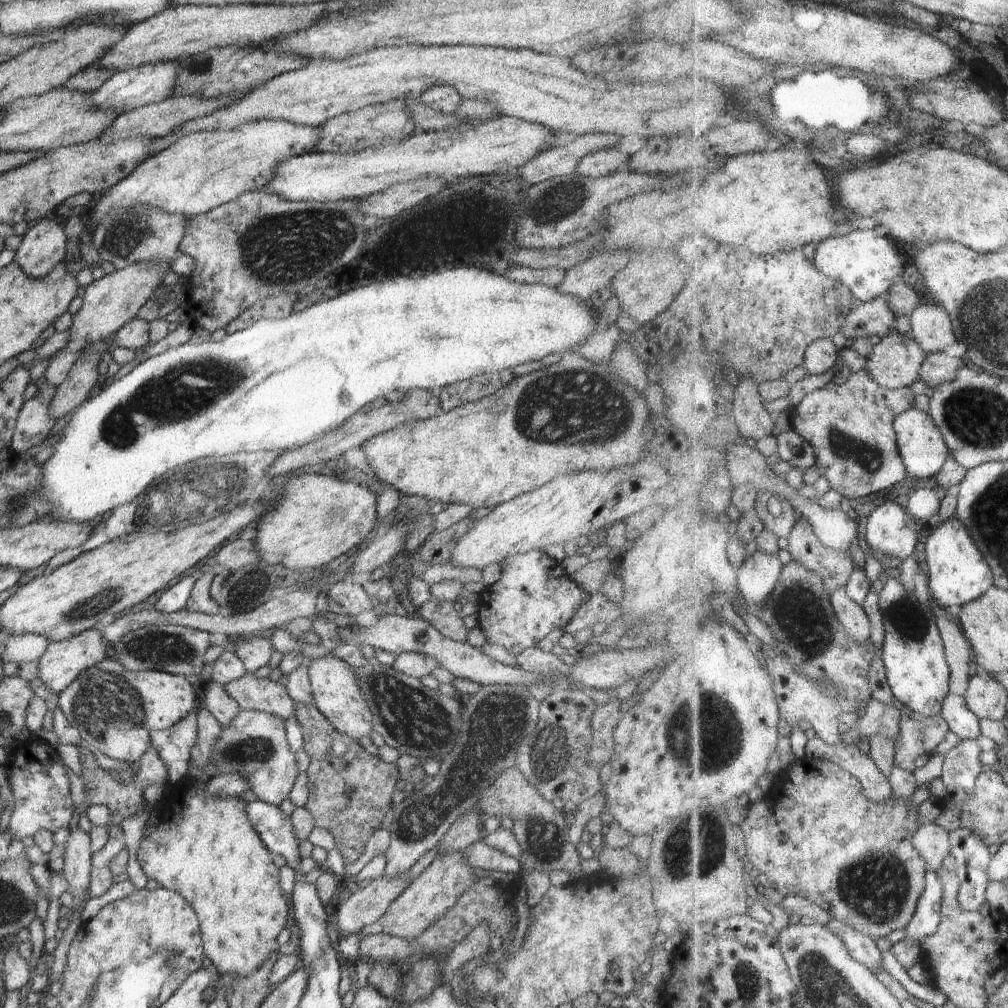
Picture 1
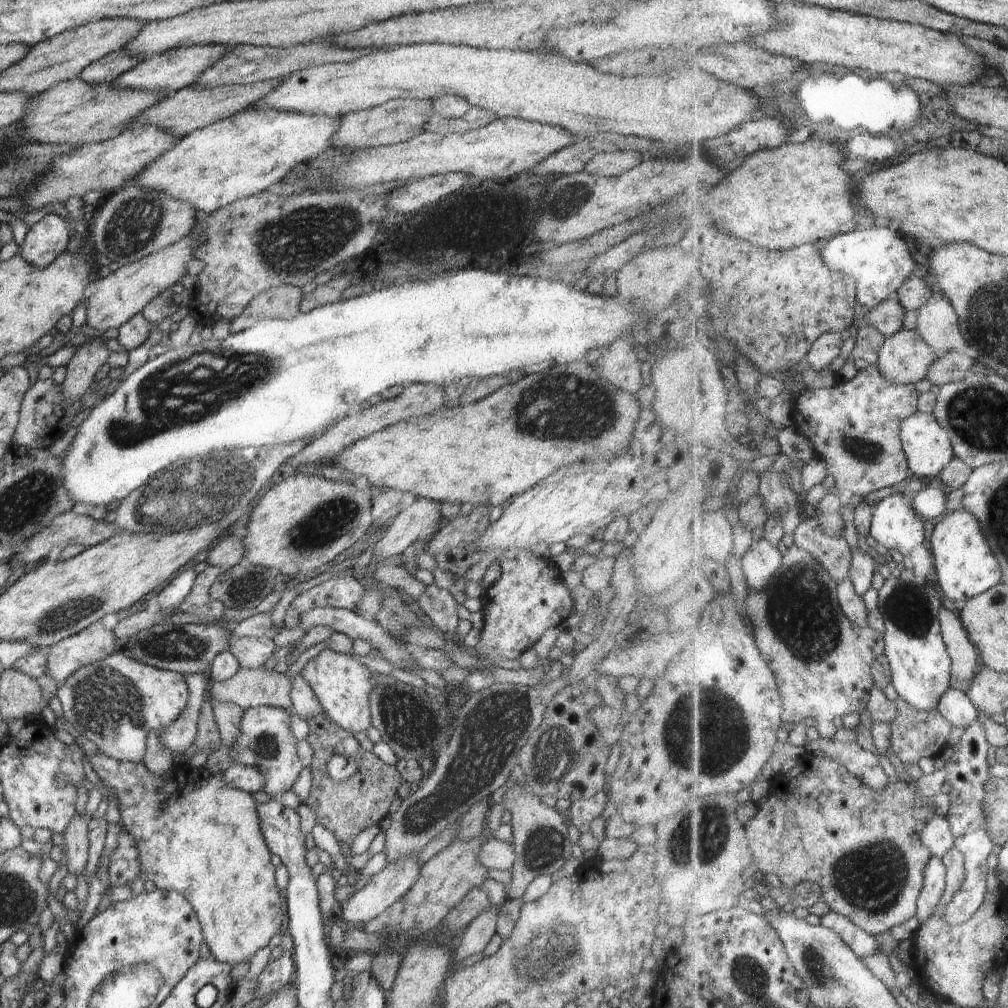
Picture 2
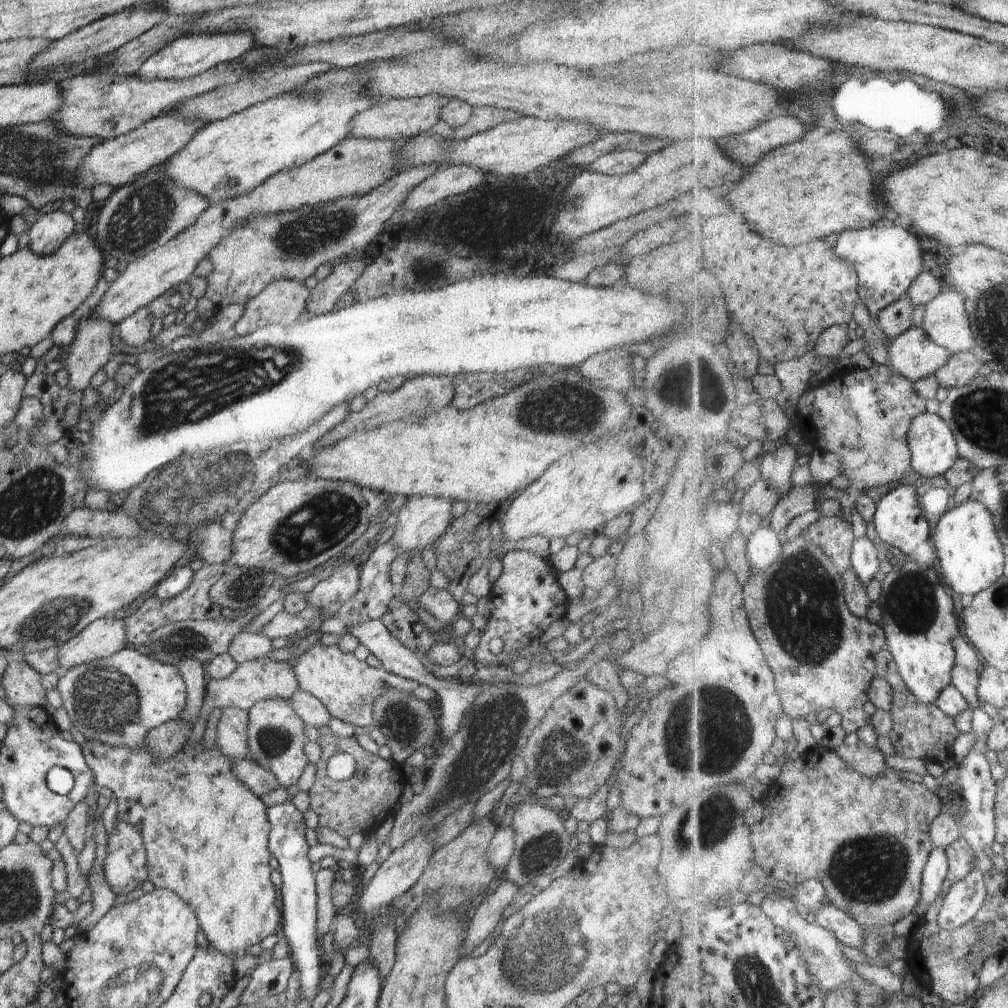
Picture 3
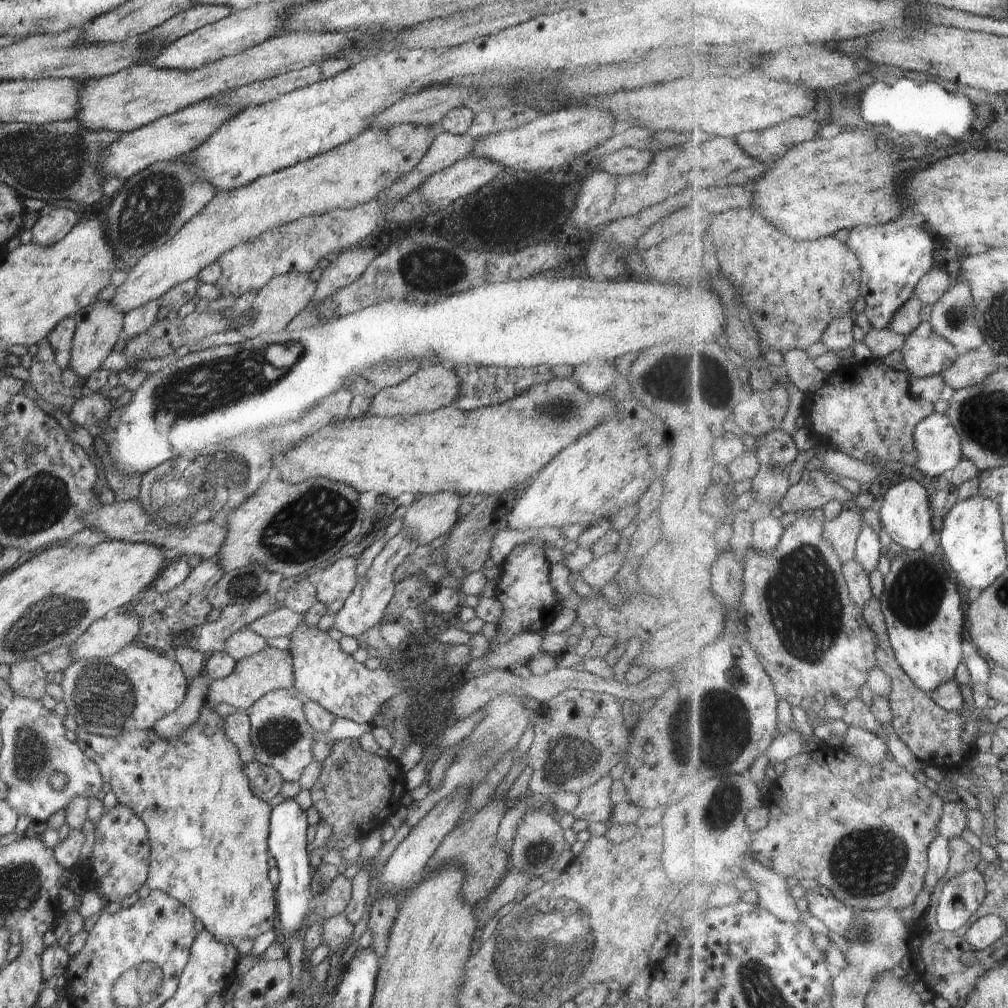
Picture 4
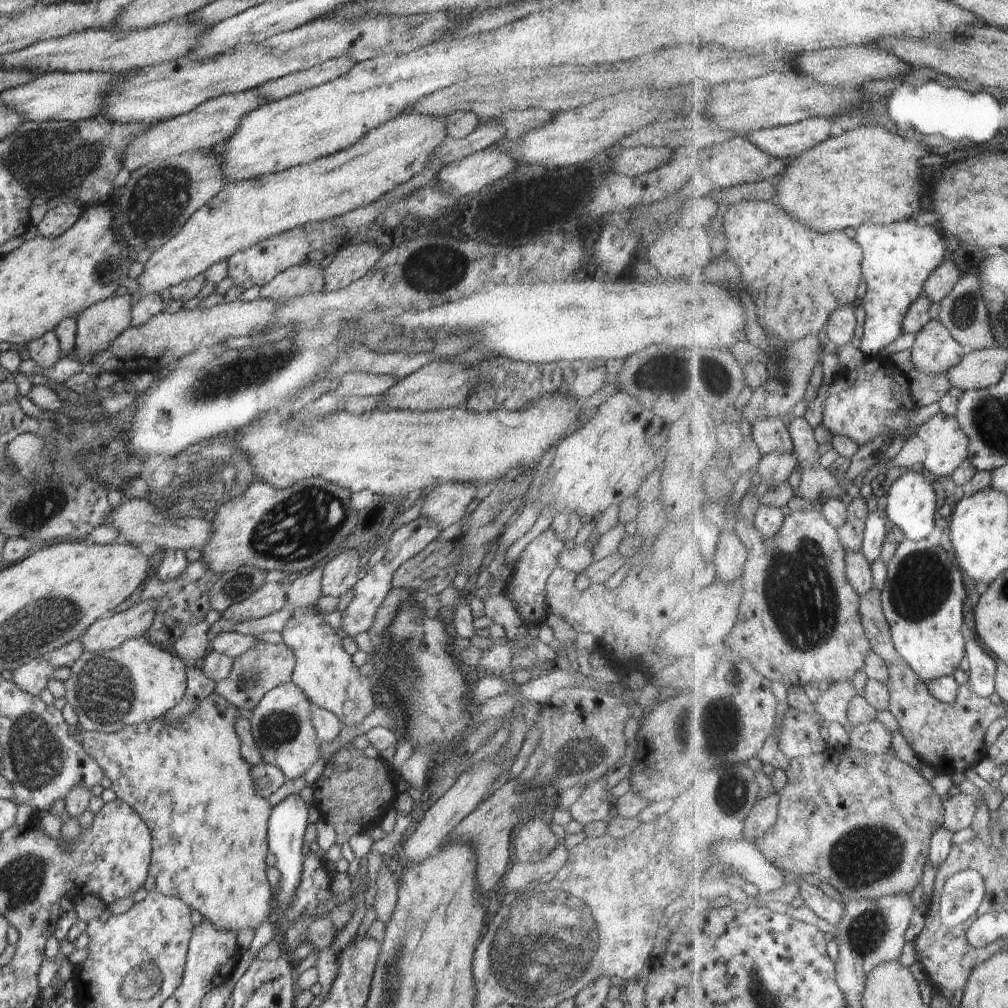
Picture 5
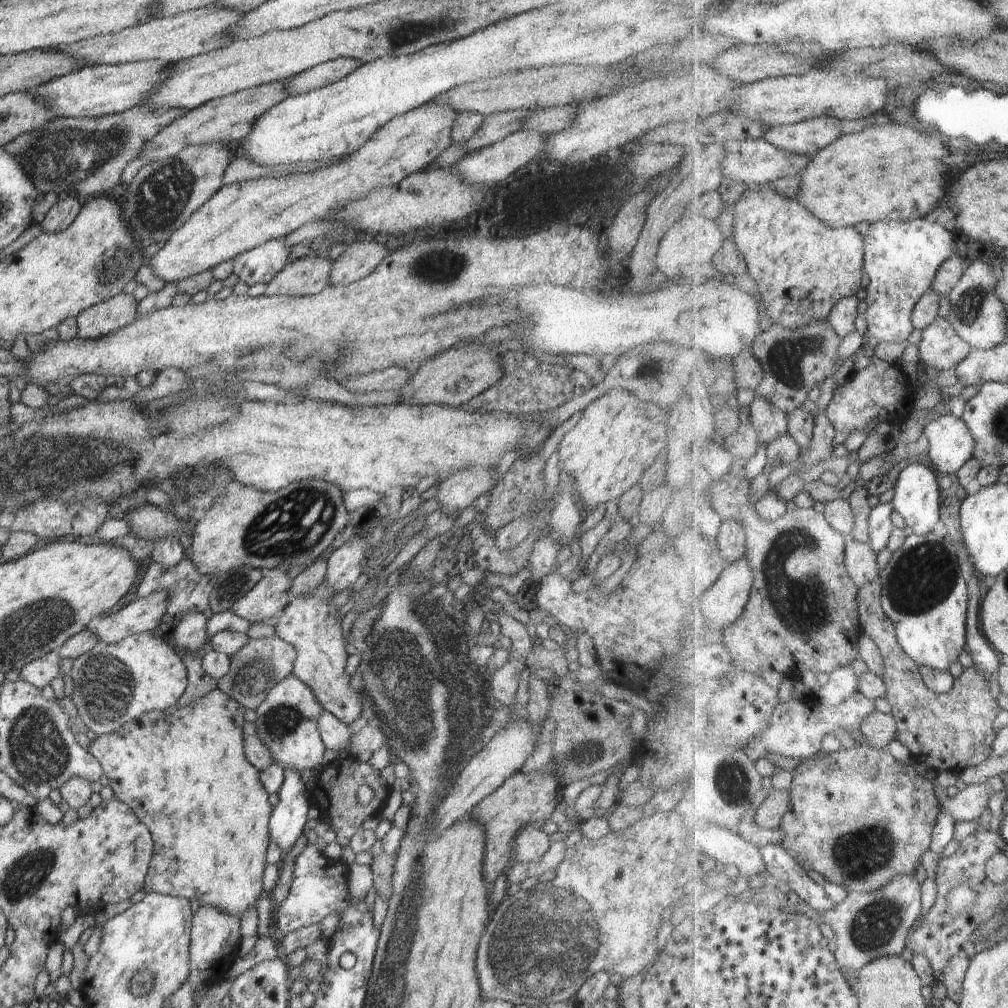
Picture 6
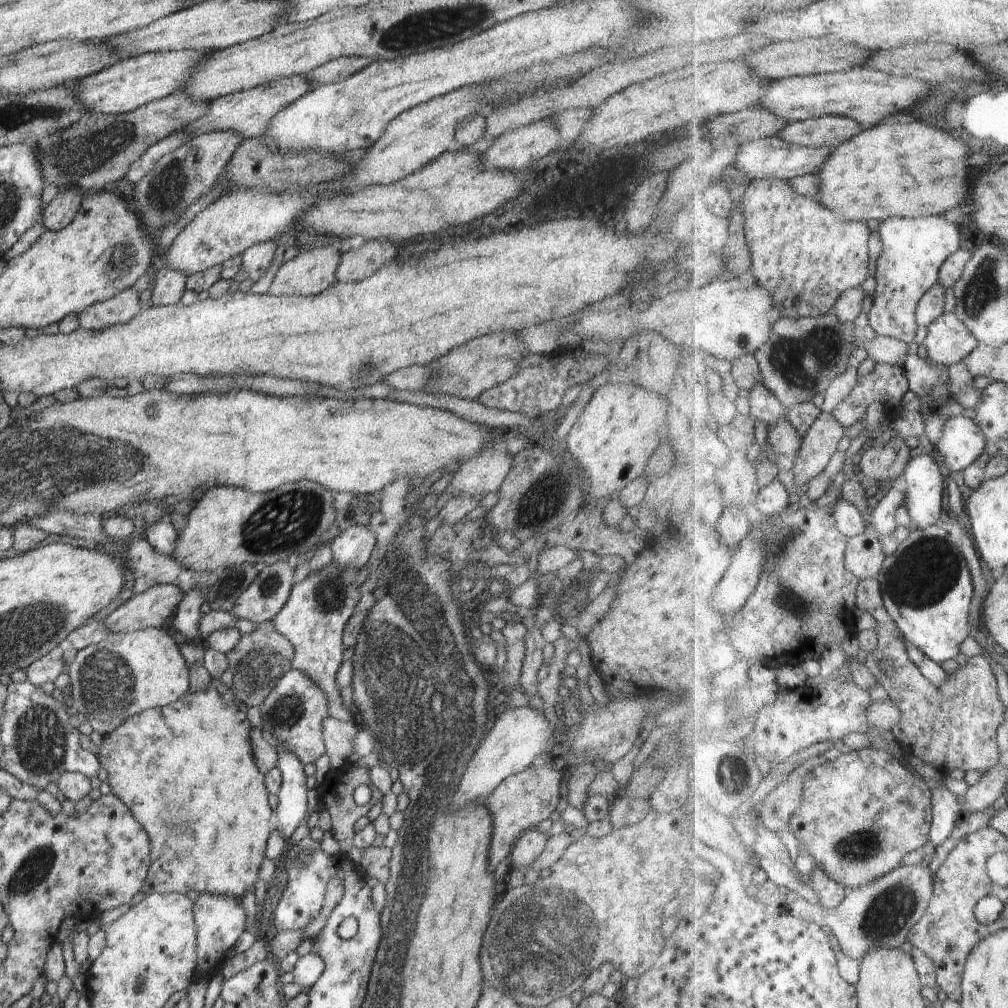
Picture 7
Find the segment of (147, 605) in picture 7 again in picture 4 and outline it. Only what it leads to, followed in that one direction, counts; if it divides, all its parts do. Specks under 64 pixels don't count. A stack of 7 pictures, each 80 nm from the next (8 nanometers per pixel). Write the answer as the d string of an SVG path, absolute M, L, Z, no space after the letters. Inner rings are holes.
M132 610L117 611L103 619L95 620L78 642L71 644L71 655L75 661L86 658L101 659L115 655L127 644L135 642L142 626L142 618Z

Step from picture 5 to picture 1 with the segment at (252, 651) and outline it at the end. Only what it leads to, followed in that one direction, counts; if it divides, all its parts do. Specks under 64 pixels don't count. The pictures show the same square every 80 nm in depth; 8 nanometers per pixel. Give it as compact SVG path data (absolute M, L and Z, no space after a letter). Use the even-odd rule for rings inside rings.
M247 672L239 679L225 684L223 689L242 710L256 709L280 717L284 722L295 714L296 704L286 687L272 681L269 676L255 677Z

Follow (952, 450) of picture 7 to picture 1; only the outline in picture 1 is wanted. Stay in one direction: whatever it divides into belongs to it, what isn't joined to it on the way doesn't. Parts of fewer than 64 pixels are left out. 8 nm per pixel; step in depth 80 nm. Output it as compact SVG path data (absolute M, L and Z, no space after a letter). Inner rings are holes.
M914 408L900 415L896 419L895 427L899 432L899 445L910 476L918 478L937 476L952 456L952 452L945 434L939 424L936 424L935 418L929 411L923 412Z

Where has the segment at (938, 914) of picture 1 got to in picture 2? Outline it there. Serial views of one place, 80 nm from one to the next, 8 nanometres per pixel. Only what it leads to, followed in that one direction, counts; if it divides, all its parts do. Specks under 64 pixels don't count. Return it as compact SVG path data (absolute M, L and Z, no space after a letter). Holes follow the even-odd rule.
M933 857L931 862L928 863L925 887L919 898L919 911L917 912L919 927L925 925L936 912L947 889L947 878L948 871L945 860L940 857Z

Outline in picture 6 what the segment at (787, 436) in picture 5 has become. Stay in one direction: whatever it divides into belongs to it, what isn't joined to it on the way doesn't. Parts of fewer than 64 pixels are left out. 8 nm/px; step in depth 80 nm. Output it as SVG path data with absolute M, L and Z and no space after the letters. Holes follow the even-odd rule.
M756 397L751 404L750 420L756 427L761 442L767 446L779 436L789 432L789 414L769 398Z

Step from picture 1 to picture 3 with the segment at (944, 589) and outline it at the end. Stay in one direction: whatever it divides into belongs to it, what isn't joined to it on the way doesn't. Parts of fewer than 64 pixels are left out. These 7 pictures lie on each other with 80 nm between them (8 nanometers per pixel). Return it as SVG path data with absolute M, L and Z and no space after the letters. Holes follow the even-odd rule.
M970 499L950 509L941 518L934 538L944 578L957 598L987 591L1007 570L1007 556L995 514L981 500Z

